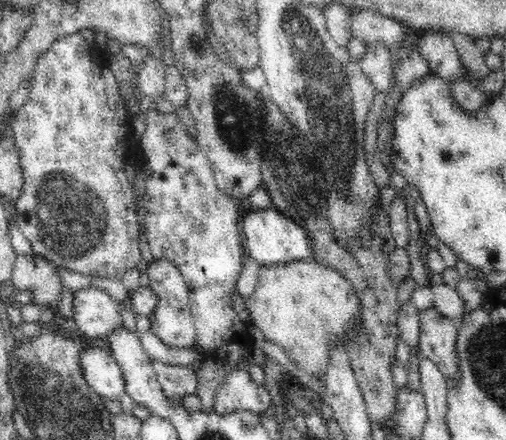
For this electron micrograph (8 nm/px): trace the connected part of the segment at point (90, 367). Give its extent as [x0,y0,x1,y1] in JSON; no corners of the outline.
[81,346,126,401]

